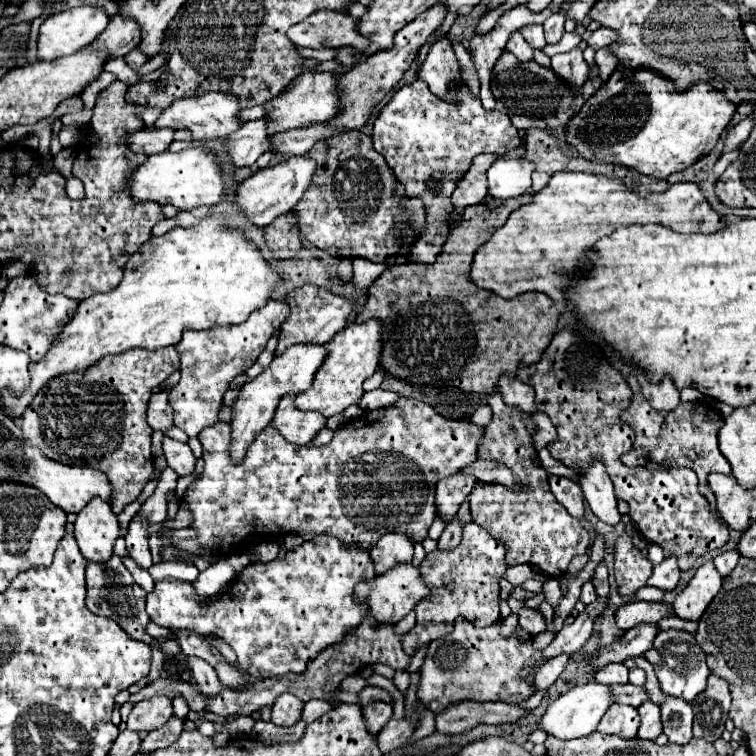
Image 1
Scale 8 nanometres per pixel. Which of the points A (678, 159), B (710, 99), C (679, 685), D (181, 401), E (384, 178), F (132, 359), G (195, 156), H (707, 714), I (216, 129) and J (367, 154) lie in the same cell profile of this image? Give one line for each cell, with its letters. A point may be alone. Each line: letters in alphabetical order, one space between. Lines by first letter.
A B
C
D
E J
F
G
H
I

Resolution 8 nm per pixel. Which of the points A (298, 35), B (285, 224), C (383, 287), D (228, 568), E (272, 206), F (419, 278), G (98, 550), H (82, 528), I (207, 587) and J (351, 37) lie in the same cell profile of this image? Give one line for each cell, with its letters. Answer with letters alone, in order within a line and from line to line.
A J
B
C F
D I
E
G H

